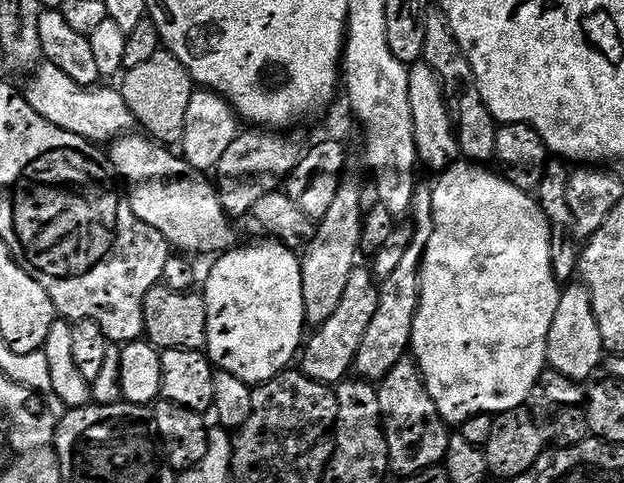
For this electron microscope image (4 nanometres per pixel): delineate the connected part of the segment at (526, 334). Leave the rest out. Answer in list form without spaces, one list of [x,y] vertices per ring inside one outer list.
[[[456,163],[450,165],[443,173],[438,174],[437,180],[434,182],[431,194],[433,195],[433,235],[427,244],[427,250],[423,256],[423,266],[421,267],[421,295],[419,296],[419,306],[417,307],[417,315],[413,323],[413,335],[411,336],[410,352],[413,354],[413,359],[419,365],[421,375],[425,379],[425,387],[429,391],[429,395],[433,395],[433,403],[437,403],[437,411],[441,411],[441,419],[446,421],[448,426],[462,427],[473,415],[481,415],[489,413],[498,415],[500,413],[513,413],[524,408],[523,405],[531,397],[531,392],[536,392],[537,386],[540,384],[544,369],[548,368],[547,363],[547,344],[549,343],[549,327],[553,327],[553,315],[557,315],[557,303],[559,302],[559,294],[561,285],[555,280],[553,263],[550,261],[551,249],[551,227],[550,221],[546,218],[545,211],[539,205],[538,200],[532,194],[521,191],[517,187],[513,187],[513,183],[509,183],[498,172],[492,171],[490,168],[484,167],[479,163]]]

